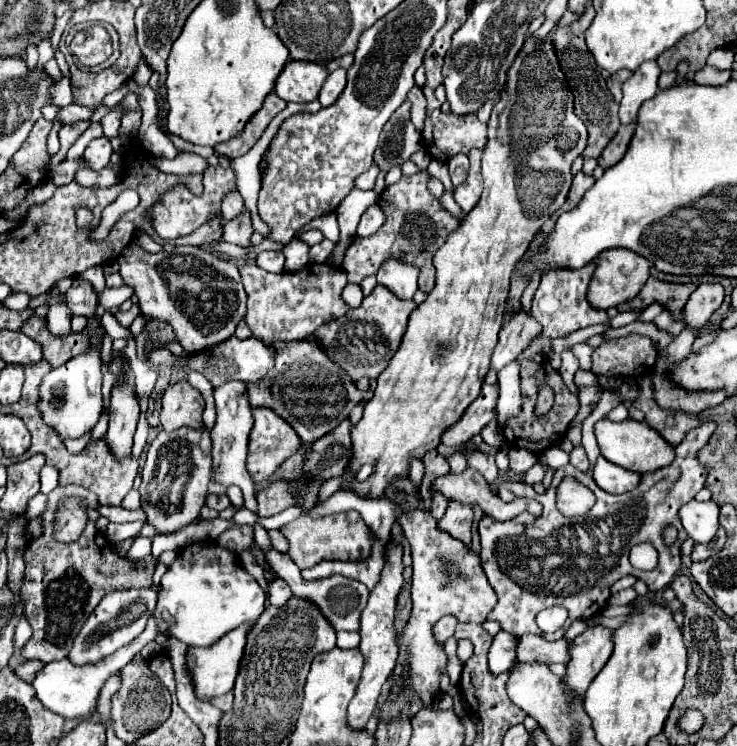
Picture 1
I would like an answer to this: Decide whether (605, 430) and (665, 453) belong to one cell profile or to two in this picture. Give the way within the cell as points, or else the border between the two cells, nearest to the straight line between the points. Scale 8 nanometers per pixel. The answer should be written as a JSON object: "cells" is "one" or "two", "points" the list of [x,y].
{"cells":"one","points":[[634,448]]}

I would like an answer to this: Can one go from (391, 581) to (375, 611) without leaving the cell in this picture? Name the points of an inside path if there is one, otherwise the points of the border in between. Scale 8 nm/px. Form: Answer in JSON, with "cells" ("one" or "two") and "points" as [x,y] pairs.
{"cells":"one","points":[[386,597]]}

